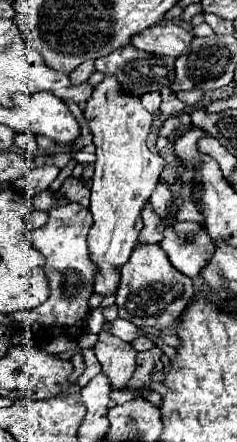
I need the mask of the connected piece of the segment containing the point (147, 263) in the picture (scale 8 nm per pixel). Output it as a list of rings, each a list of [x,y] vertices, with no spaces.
[[[141,245],[131,253],[131,259],[121,269],[121,283],[117,291],[119,317],[137,327],[167,329],[177,325],[183,311],[191,303],[193,283],[183,273],[171,267],[165,251],[159,245]]]

